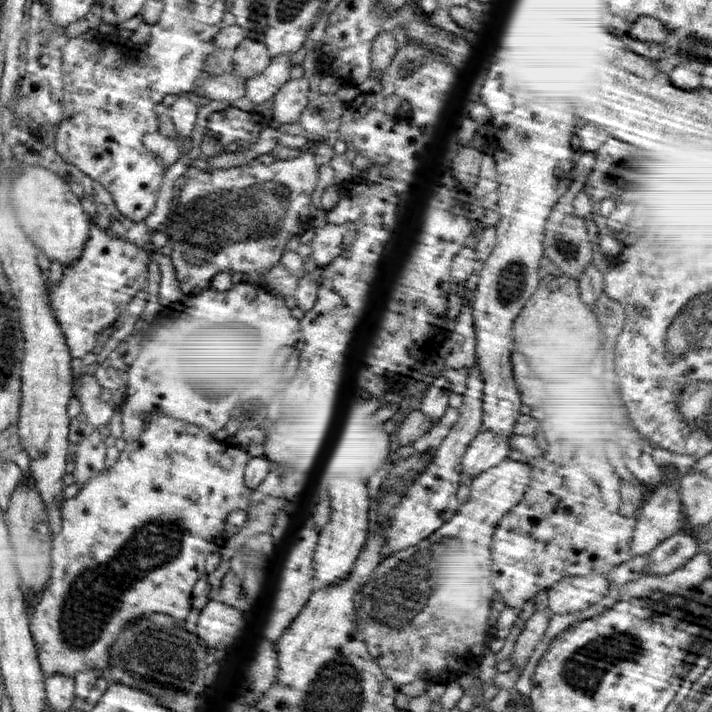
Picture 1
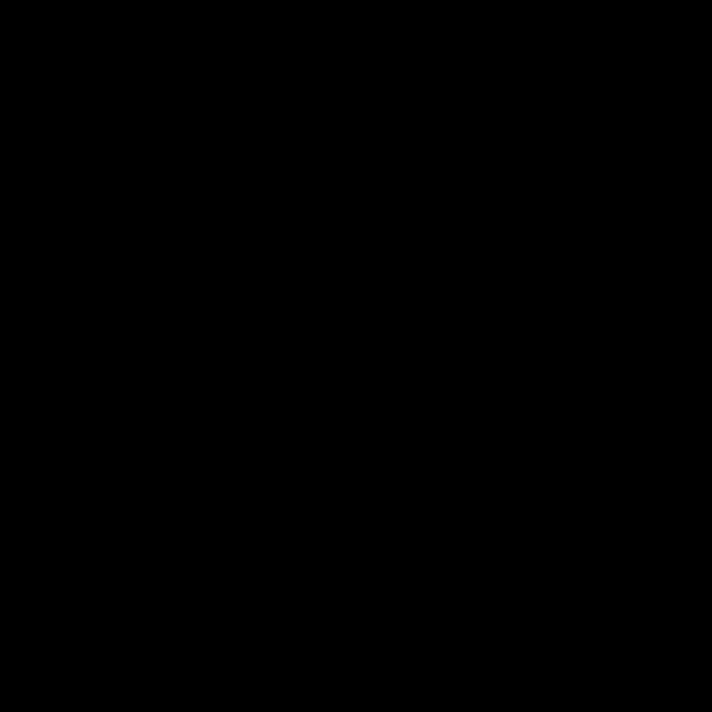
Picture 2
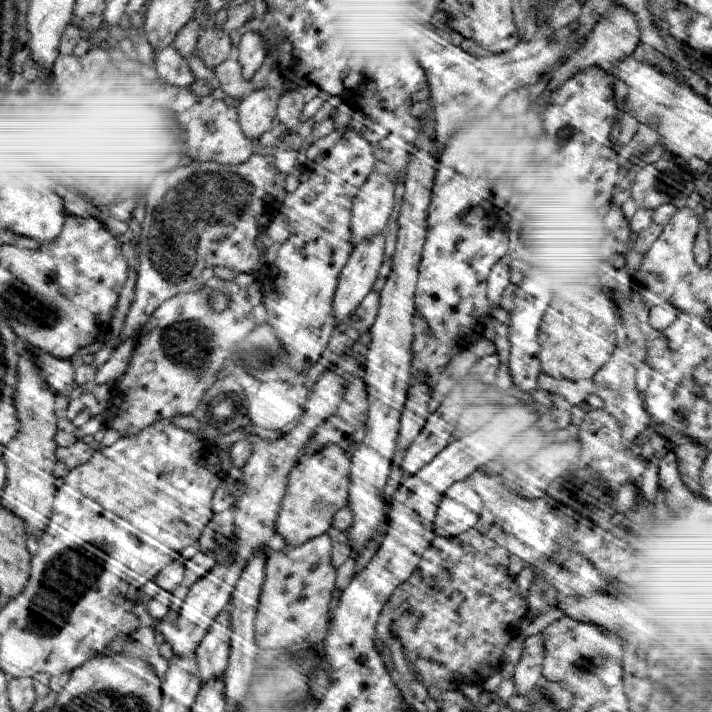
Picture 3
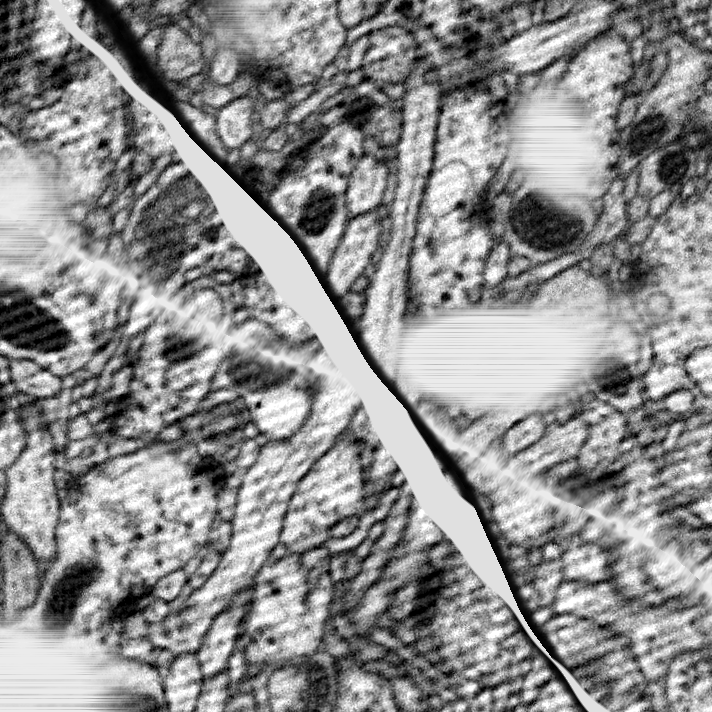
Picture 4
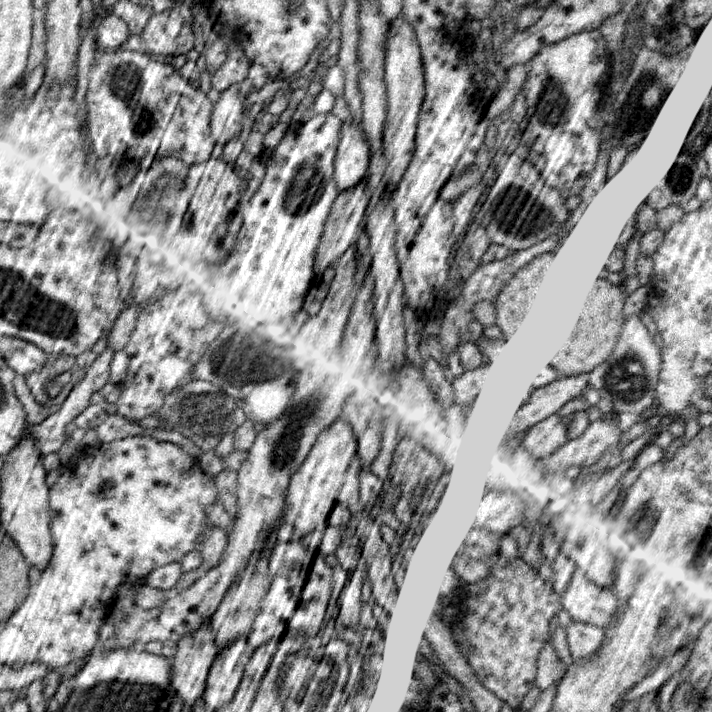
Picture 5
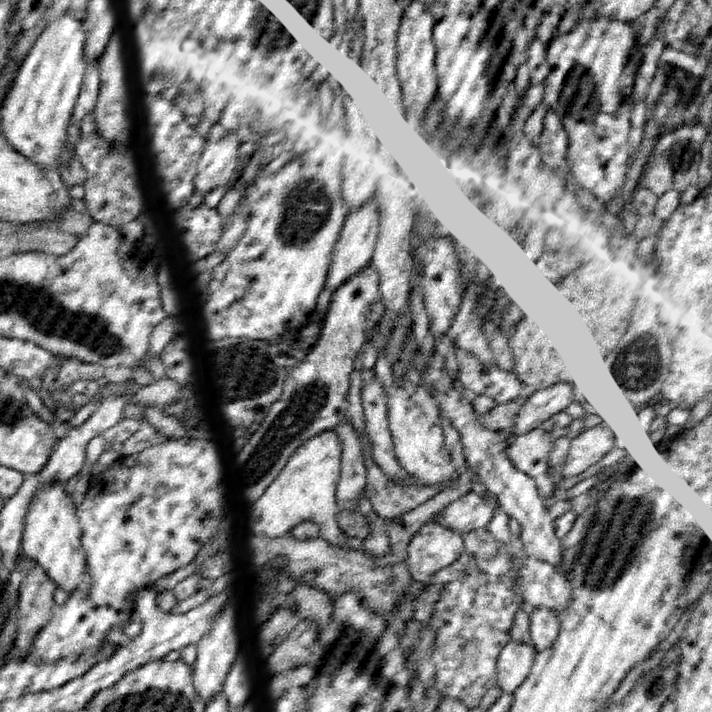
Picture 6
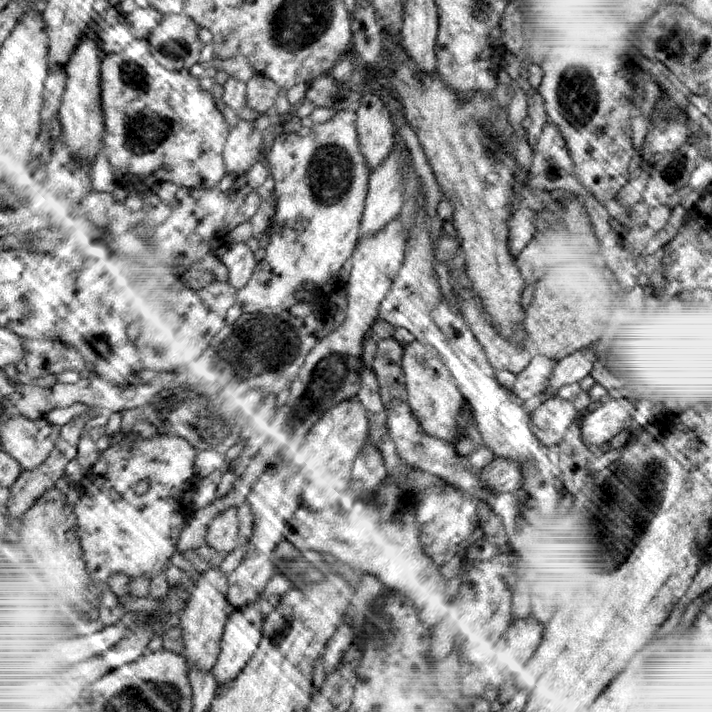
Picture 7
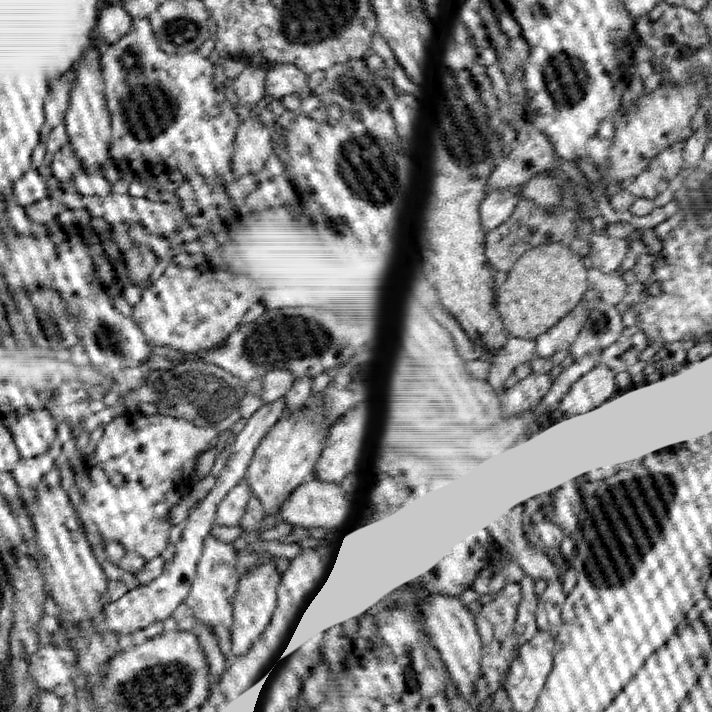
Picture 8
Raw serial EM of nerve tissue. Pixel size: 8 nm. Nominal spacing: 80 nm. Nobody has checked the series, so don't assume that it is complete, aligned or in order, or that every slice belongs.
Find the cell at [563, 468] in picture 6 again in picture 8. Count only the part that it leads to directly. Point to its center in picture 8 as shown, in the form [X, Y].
[594, 389]

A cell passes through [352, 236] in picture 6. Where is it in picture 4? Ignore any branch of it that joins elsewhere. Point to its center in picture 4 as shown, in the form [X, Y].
[353, 256]

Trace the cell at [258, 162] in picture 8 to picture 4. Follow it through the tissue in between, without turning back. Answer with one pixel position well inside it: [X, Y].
[235, 128]

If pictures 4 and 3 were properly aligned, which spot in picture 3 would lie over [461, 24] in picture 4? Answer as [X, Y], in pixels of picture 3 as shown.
[464, 34]

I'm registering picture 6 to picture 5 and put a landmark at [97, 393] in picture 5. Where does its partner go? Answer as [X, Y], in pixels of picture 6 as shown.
[129, 405]

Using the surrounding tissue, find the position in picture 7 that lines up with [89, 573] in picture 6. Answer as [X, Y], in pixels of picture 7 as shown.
[76, 567]

